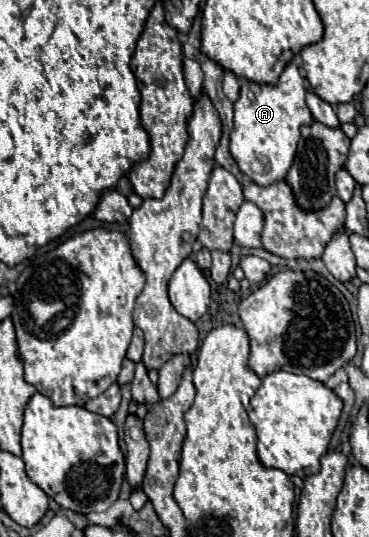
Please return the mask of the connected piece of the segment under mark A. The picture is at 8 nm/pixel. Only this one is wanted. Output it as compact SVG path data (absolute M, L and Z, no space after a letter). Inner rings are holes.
M288 64L276 86L262 86L242 80L240 98L234 104L234 130L230 134L230 154L242 174L254 184L268 186L286 178L292 166L300 128L314 122L306 106L306 82L294 64Z

